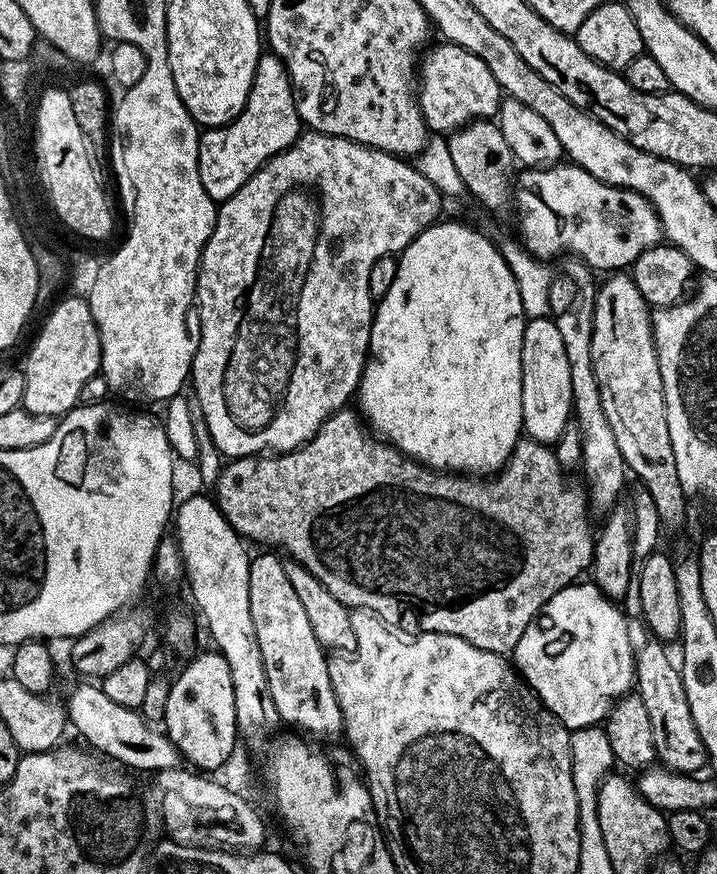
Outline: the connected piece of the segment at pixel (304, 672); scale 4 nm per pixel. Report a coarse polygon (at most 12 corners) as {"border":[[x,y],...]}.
{"border":[[250,560],[250,618],[283,723],[341,731],[326,649],[284,560]]}

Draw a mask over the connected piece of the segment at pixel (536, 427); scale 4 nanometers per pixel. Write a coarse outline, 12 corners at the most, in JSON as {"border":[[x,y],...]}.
{"border":[[555,319],[522,334],[523,435],[555,445],[573,419]]}

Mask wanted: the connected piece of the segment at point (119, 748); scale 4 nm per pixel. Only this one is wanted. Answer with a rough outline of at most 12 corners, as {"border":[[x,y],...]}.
{"border":[[80,683],[66,720],[89,749],[149,774],[181,767],[167,732]]}

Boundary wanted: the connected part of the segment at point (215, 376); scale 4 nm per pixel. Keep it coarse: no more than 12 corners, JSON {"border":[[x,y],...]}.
{"border":[[305,131],[200,256],[225,457],[357,395],[370,266],[437,223],[407,159]]}

